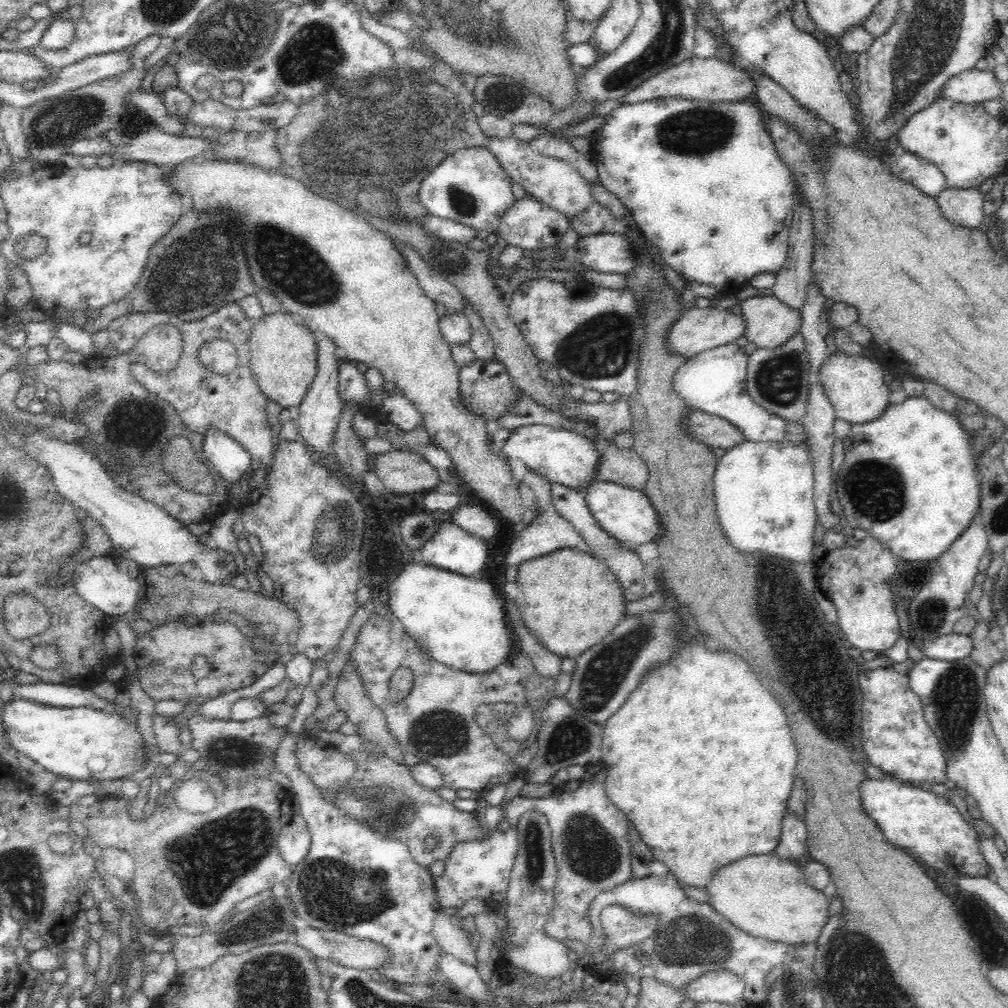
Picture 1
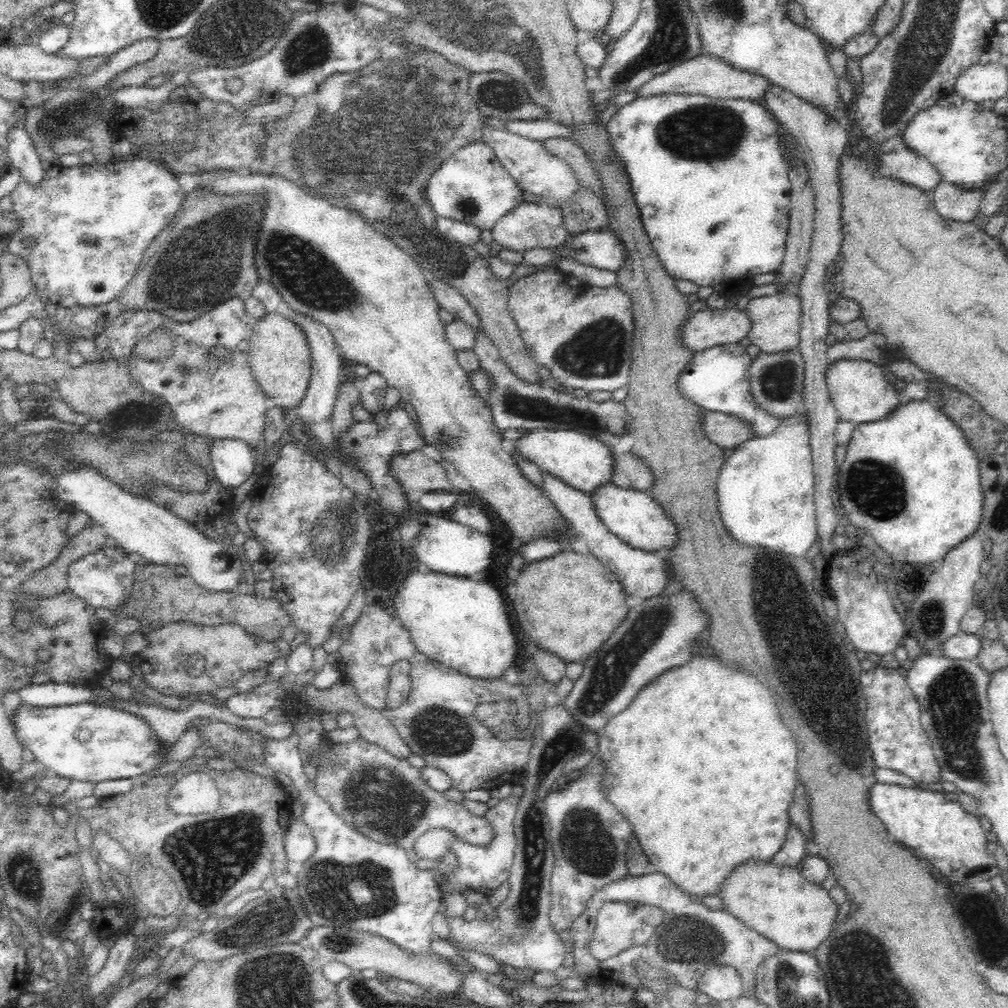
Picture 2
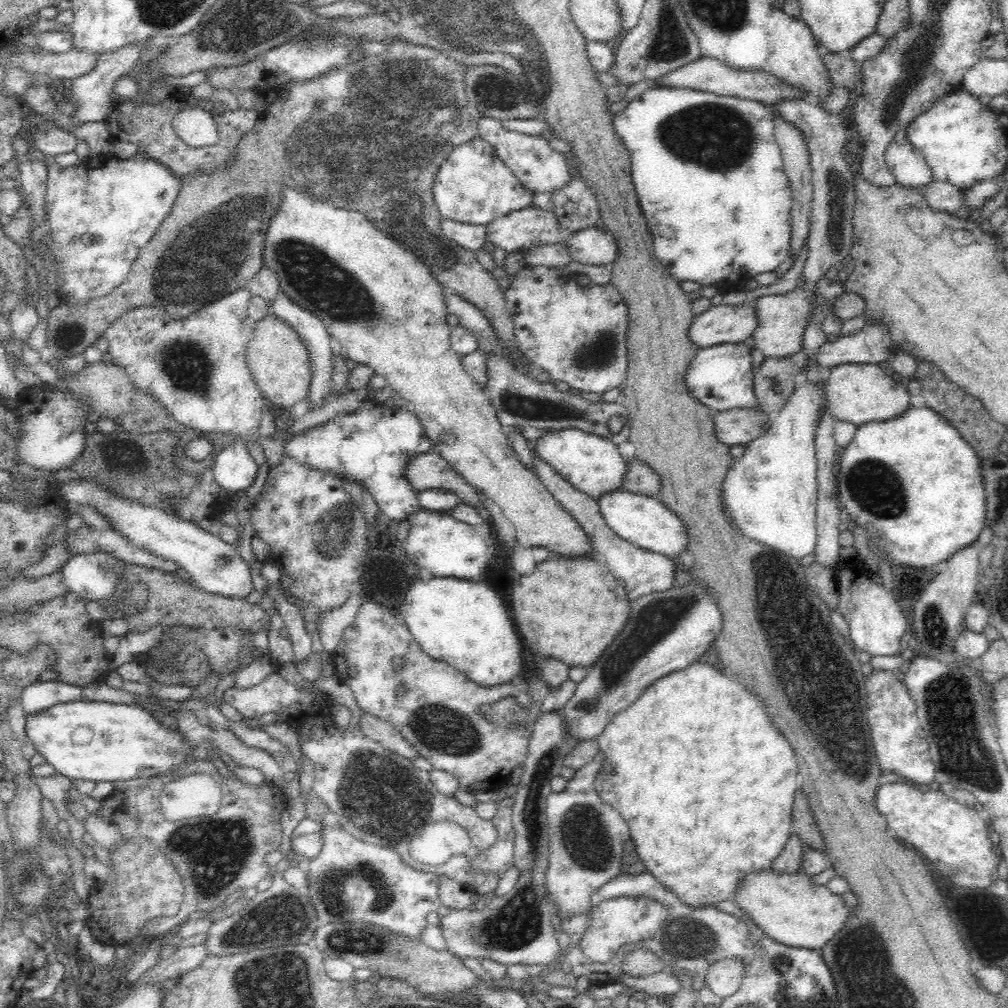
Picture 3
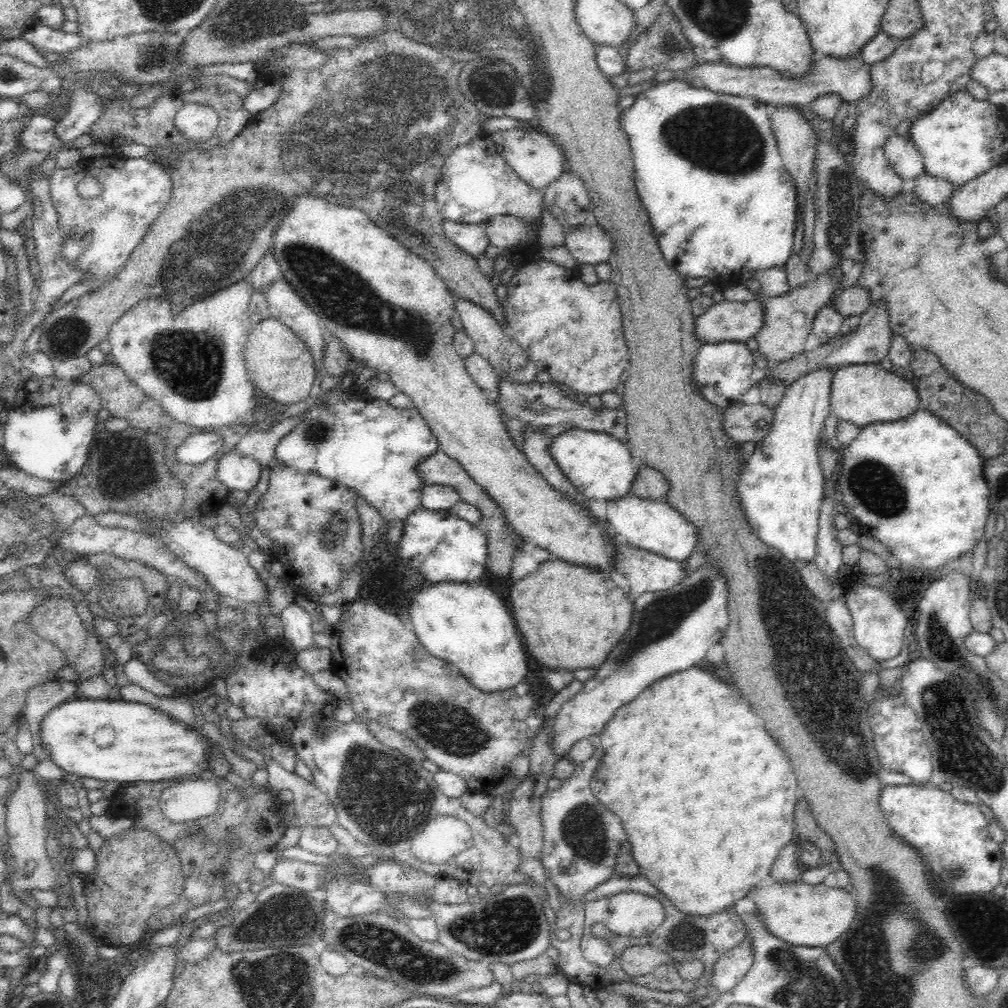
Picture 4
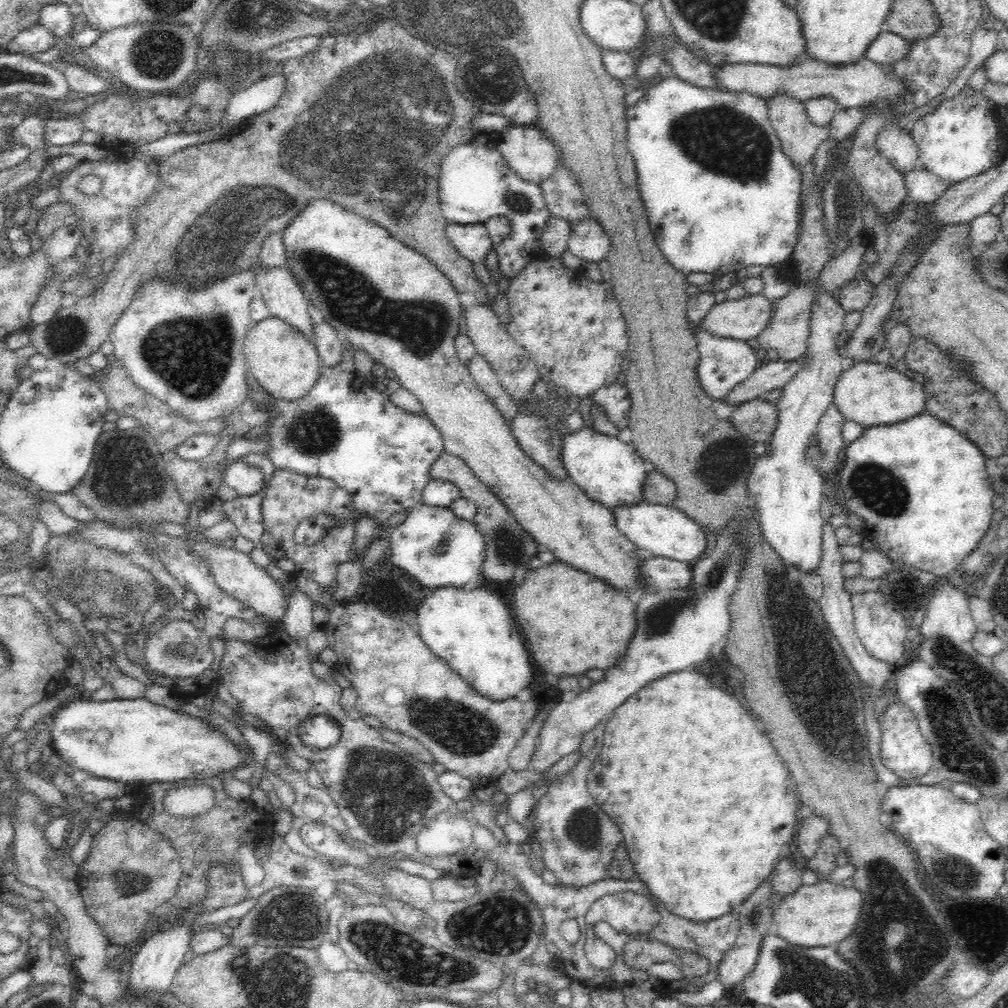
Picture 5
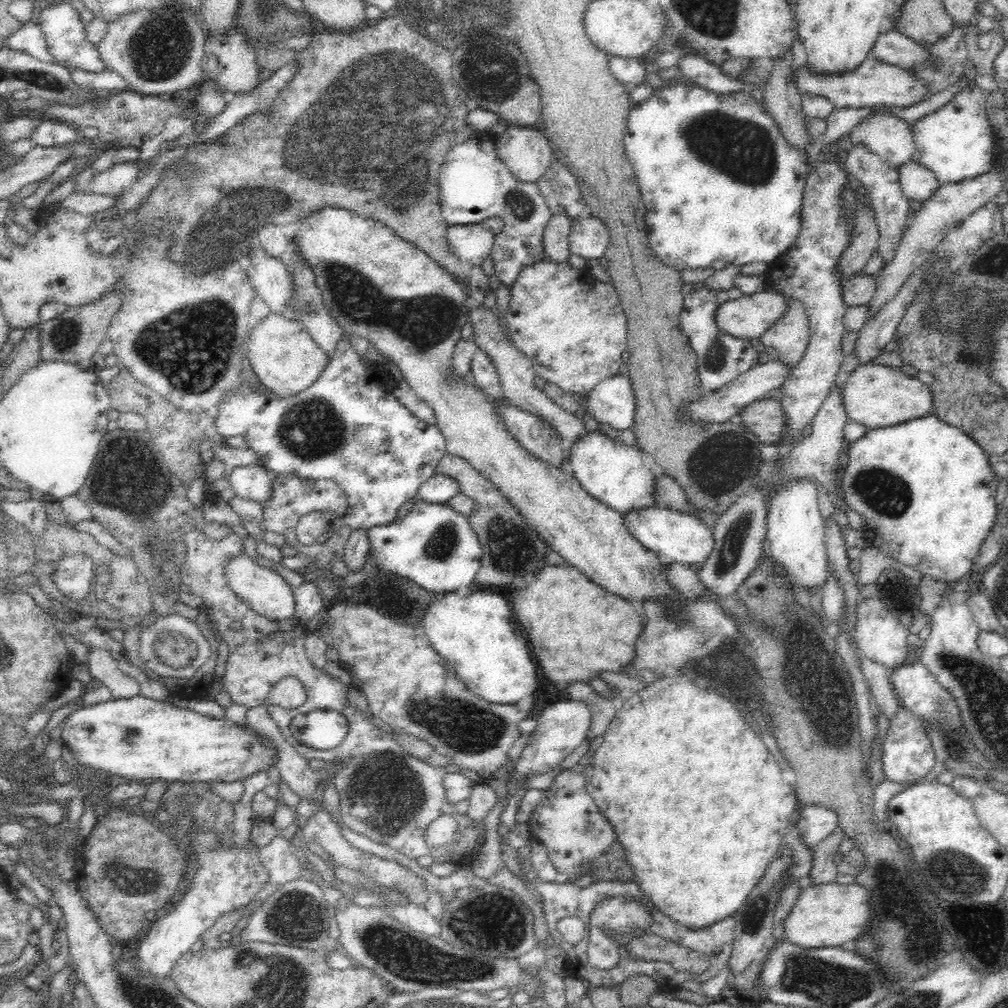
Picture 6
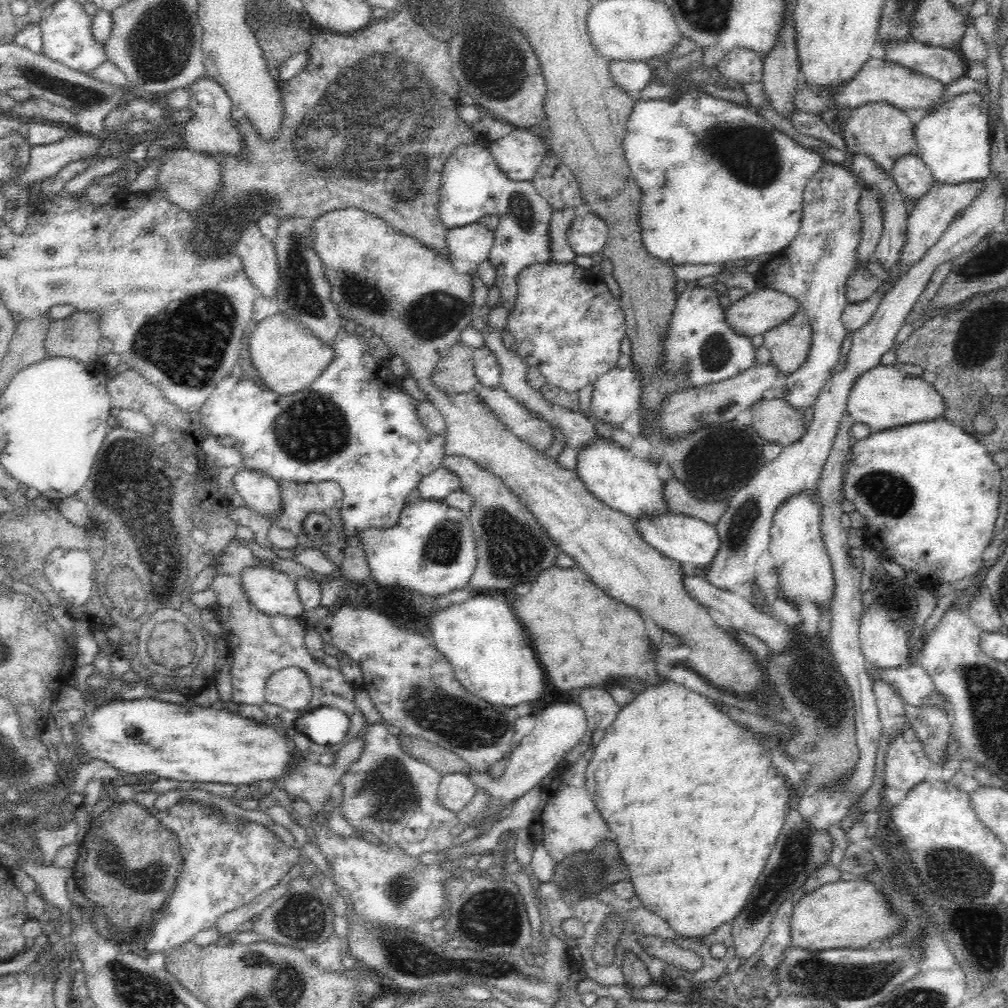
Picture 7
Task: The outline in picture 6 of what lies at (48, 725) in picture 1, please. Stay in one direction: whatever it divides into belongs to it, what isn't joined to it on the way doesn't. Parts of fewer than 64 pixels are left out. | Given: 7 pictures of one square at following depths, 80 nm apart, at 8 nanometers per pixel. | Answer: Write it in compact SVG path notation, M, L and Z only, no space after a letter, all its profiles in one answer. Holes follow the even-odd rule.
M143 695L132 698L110 699L92 705L81 705L61 722L60 739L73 754L75 762L90 772L104 772L106 776L128 779L161 780L166 783L208 782L225 783L242 780L258 770L268 770L274 760L274 749L252 729L244 730L228 719L216 720L180 708L172 703L155 701Z

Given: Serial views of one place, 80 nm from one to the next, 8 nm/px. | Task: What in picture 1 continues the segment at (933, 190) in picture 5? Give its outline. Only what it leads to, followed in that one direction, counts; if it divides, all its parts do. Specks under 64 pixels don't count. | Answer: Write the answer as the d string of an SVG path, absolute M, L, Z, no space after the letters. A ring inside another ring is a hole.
M946 187L938 196L942 214L955 225L980 229L986 218L983 211L984 188L959 189Z

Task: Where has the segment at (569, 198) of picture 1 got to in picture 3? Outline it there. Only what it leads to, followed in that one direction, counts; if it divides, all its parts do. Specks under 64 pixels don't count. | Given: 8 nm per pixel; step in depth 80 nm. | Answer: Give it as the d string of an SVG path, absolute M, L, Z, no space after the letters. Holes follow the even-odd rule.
M482 115L479 120L478 137L489 142L494 153L510 169L524 188L534 192L548 192L552 194L565 187L565 184L574 176L573 167L569 159L555 152L546 136L530 136L516 131L509 131L501 125L499 119Z

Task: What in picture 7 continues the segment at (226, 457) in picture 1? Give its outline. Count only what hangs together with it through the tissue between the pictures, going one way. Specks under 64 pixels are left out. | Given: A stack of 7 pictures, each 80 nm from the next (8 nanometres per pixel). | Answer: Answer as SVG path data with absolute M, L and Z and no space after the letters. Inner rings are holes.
M241 468L232 478L237 501L261 516L276 516L281 511L280 486L275 478L261 470Z

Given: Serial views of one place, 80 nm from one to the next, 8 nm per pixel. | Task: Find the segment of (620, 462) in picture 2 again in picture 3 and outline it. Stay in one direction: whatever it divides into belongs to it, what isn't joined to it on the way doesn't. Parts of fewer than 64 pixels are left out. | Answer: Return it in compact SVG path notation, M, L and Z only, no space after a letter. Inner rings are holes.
M634 456L624 458L624 461L626 461L626 474L619 489L656 498L661 488L658 474Z

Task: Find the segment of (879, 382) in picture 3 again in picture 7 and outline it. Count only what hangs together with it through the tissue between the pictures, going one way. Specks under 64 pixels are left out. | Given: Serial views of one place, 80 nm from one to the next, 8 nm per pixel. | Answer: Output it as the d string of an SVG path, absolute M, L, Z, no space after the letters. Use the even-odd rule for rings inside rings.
M896 365L872 368L856 380L847 399L847 415L854 422L866 424L872 431L884 431L912 422L941 419L944 413L944 399L933 384L922 378L902 374Z

